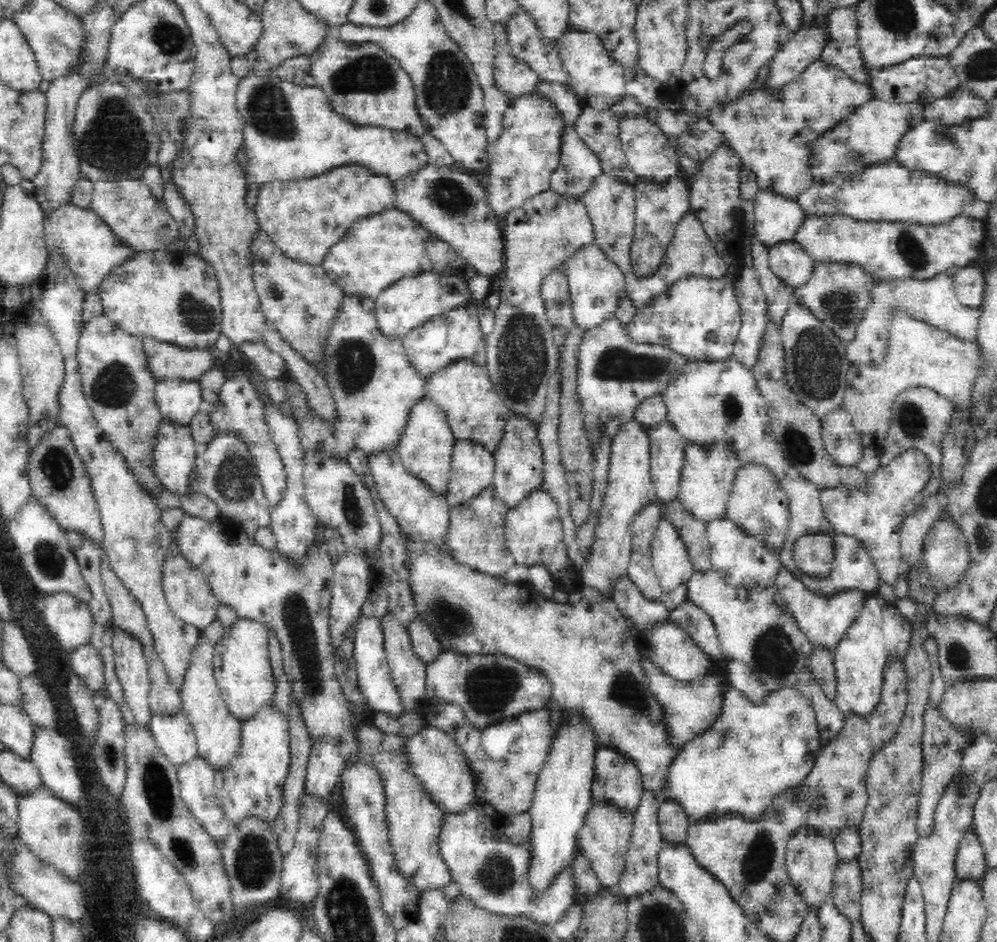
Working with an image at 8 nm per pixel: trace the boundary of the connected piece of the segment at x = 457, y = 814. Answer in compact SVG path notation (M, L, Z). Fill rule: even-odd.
M476 799L464 808L441 814L435 832L436 847L450 880L458 885L458 895L476 908L506 915L526 915L545 926L564 920L583 899L571 869L558 874L554 886L542 900L531 900L525 885L526 863L530 860L528 848L508 839L506 823L505 815Z

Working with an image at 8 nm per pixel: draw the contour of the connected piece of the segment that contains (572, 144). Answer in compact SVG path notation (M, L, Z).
M574 124L562 125L558 138L558 160L548 175L549 190L566 200L581 202L590 179L601 171L598 159L586 148Z

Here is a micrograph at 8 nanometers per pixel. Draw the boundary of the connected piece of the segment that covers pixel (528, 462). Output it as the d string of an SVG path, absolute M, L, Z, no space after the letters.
M511 412L500 446L492 454L494 457L494 472L491 485L508 508L512 508L518 500L526 496L532 489L540 487L543 464L535 428L536 425L528 424L525 420L515 416L514 412Z

